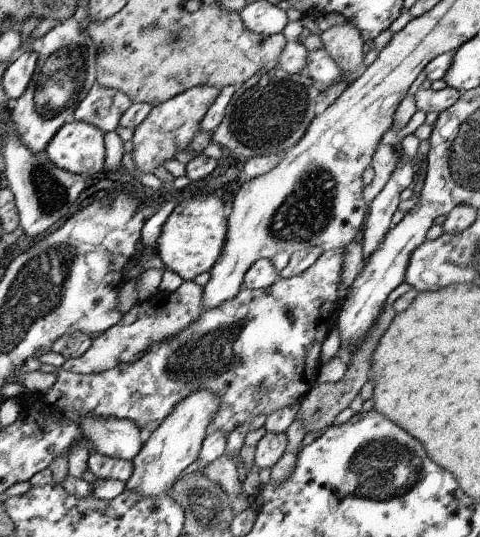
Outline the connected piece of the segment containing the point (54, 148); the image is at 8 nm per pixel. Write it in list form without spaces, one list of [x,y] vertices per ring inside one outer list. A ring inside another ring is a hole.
[[[72,120],[49,142],[45,151],[57,167],[74,174],[101,176],[107,135],[93,124]]]

